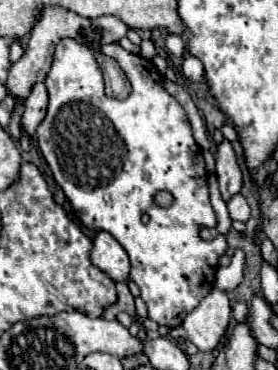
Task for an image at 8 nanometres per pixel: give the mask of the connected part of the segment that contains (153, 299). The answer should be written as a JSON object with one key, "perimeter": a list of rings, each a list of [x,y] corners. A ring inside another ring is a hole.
{"perimeter":[[[62,39],[56,45],[54,61],[46,77],[50,105],[44,121],[36,129],[38,145],[56,183],[80,215],[80,221],[88,229],[104,229],[112,233],[128,251],[132,263],[130,279],[140,287],[140,297],[148,307],[148,317],[158,325],[178,327],[214,287],[218,259],[226,251],[226,237],[218,235],[214,241],[200,239],[200,227],[216,227],[216,215],[208,197],[204,157],[192,137],[186,111],[164,89],[158,71],[148,59],[128,53],[118,43],[104,45],[104,53],[114,57],[124,69],[132,83],[132,93],[126,99],[108,97],[92,51],[74,39]],[[158,191],[168,191],[174,201],[168,207],[156,205],[154,195]]]}

